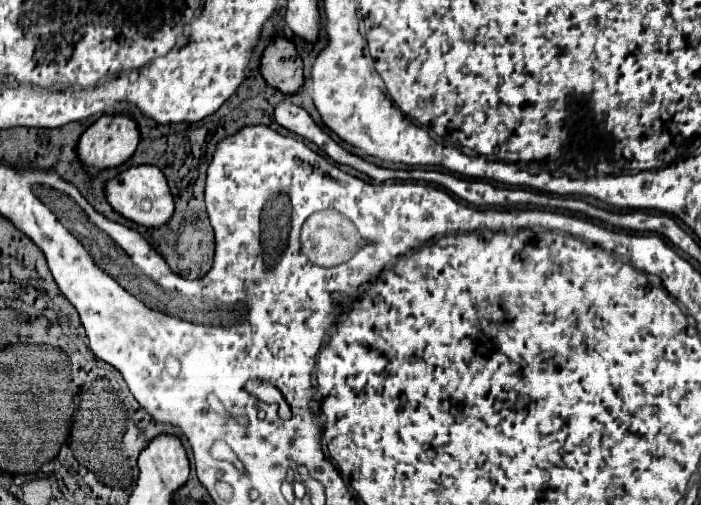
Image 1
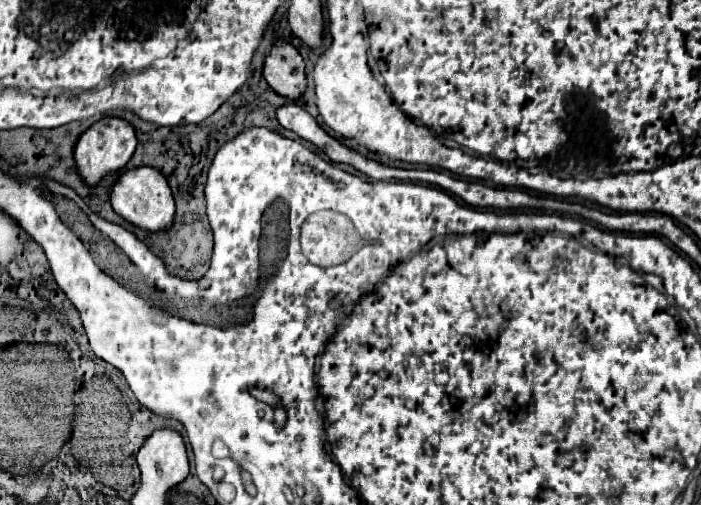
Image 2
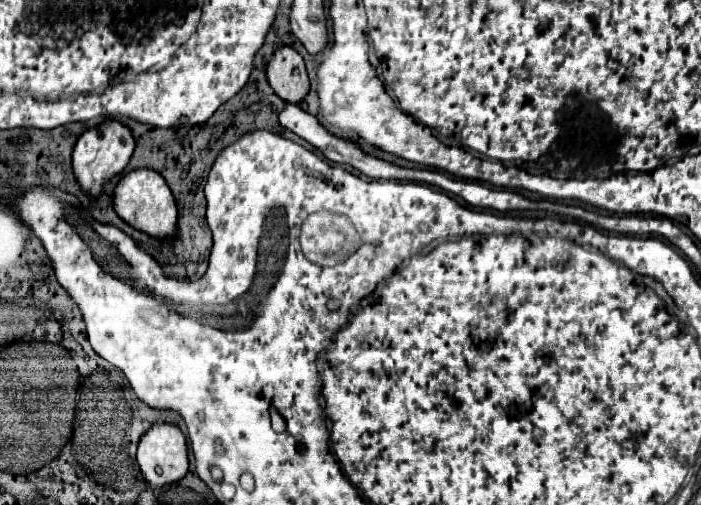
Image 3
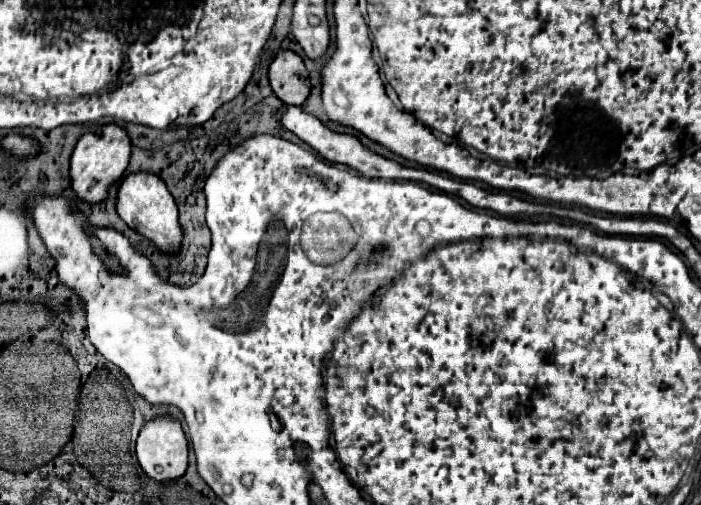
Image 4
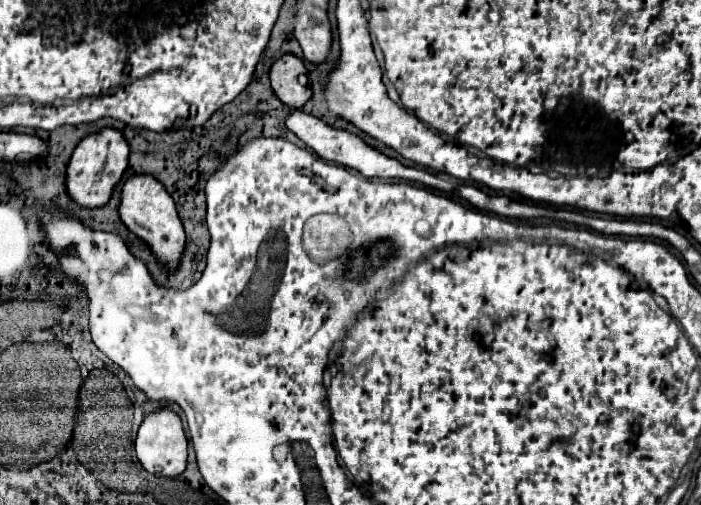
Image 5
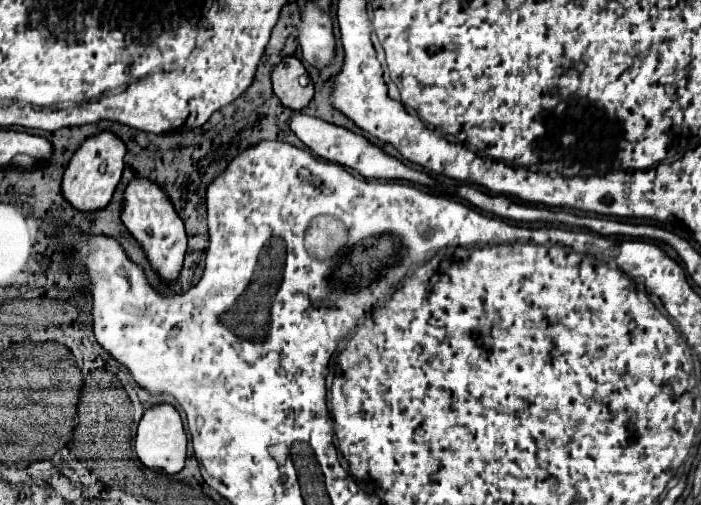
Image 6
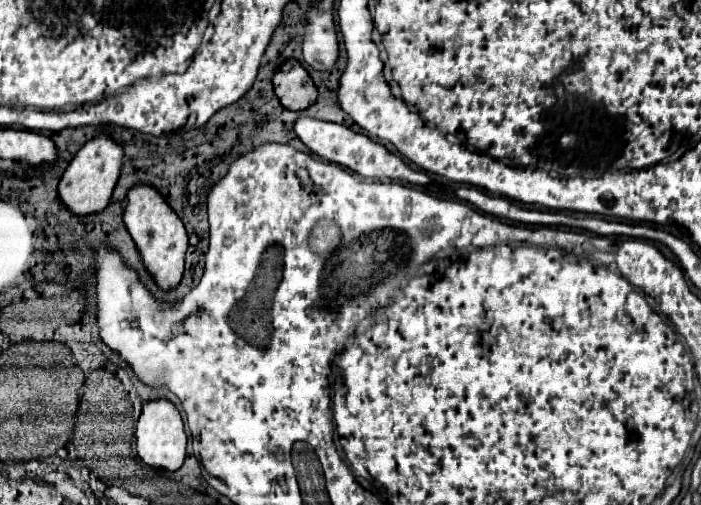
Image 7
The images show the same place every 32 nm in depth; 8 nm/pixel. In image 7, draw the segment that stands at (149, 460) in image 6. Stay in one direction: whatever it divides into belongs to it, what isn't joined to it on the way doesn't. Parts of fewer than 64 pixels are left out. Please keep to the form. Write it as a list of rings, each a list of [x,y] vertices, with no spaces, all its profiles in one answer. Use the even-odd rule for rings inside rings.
[[[156,398],[142,404],[142,414],[136,426],[136,452],[152,468],[174,472],[176,468],[182,466],[186,458],[186,432],[182,426],[180,412],[170,400]]]

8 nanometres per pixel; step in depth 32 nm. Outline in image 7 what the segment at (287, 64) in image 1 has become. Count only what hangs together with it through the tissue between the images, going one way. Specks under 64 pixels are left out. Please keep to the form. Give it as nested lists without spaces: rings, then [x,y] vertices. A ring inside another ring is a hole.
[[[292,60],[288,66],[290,66],[288,70],[280,68],[274,74],[274,92],[284,108],[302,112],[316,104],[318,90],[308,72],[298,62]]]

